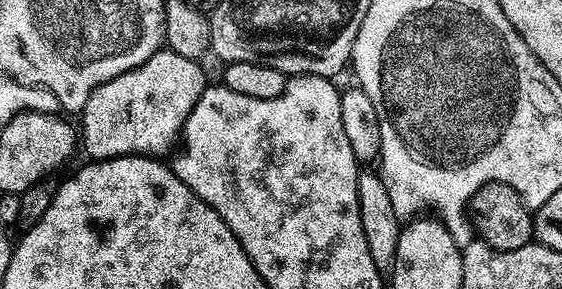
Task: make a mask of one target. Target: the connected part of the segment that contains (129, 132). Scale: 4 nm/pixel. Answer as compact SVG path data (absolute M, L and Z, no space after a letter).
M162 49L147 57L143 65L96 87L79 113L79 143L85 146L88 158L100 161L122 155L165 157L176 143L178 146L187 117L205 92L207 80L201 66L196 59Z

